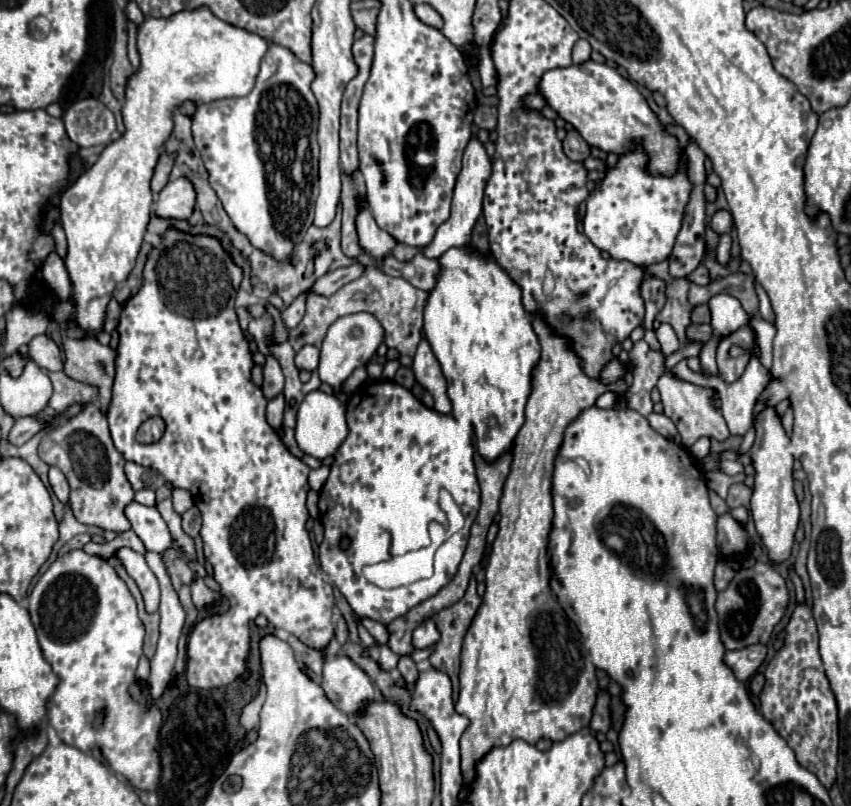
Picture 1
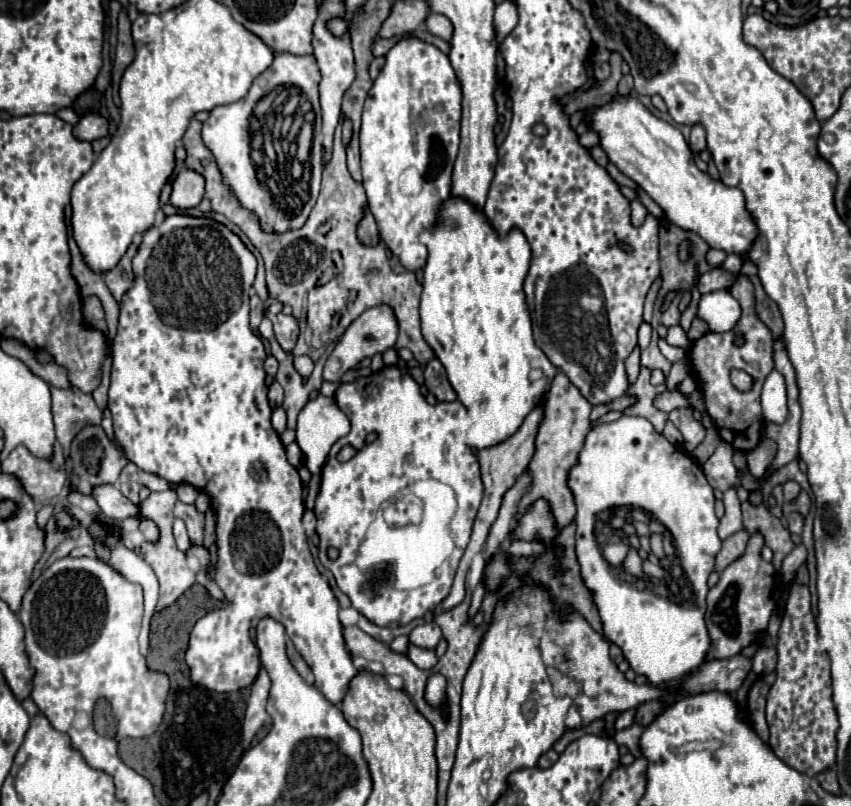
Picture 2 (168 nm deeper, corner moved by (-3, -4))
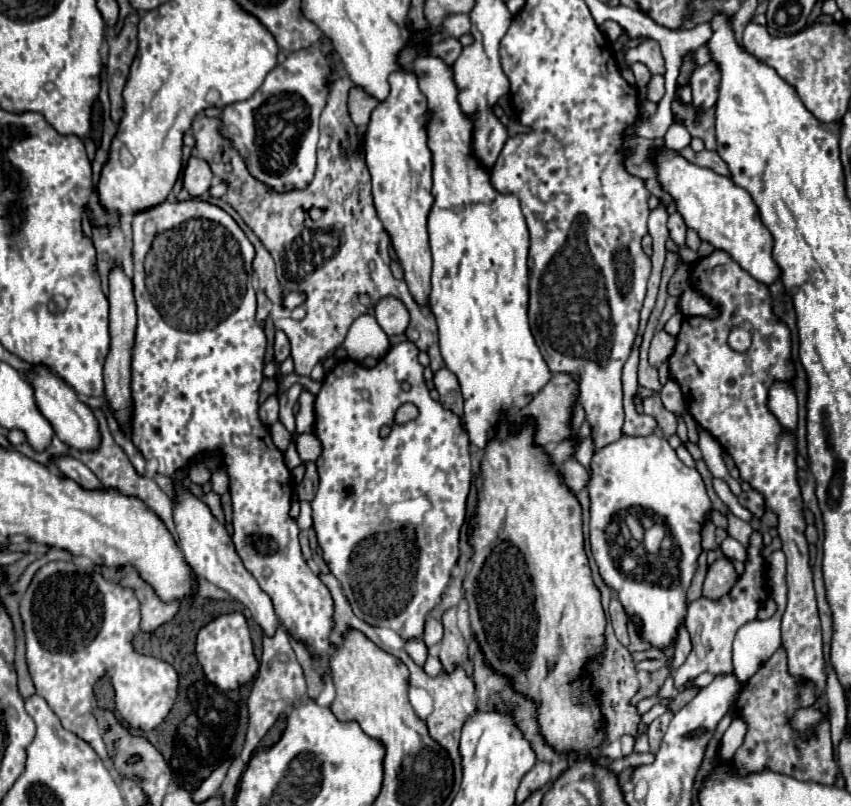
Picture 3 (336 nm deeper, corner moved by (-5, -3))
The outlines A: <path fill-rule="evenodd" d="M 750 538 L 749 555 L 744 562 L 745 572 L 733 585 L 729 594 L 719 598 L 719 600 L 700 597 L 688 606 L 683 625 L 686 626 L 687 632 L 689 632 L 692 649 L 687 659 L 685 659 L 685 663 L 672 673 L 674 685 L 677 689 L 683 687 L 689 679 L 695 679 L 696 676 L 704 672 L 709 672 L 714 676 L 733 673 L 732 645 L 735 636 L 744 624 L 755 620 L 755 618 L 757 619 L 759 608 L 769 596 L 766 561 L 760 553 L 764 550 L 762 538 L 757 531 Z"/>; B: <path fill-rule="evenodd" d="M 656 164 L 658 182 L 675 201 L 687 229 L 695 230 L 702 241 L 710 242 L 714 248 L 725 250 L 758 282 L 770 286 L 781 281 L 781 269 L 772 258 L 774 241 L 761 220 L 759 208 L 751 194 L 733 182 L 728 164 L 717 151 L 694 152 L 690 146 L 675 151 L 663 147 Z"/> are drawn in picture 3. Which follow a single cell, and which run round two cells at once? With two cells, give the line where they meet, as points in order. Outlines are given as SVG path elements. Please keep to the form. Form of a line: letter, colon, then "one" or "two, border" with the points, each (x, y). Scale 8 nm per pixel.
A: one
B: two, border (678, 151), (682, 157), (693, 164), (709, 167), (721, 175), (730, 177)

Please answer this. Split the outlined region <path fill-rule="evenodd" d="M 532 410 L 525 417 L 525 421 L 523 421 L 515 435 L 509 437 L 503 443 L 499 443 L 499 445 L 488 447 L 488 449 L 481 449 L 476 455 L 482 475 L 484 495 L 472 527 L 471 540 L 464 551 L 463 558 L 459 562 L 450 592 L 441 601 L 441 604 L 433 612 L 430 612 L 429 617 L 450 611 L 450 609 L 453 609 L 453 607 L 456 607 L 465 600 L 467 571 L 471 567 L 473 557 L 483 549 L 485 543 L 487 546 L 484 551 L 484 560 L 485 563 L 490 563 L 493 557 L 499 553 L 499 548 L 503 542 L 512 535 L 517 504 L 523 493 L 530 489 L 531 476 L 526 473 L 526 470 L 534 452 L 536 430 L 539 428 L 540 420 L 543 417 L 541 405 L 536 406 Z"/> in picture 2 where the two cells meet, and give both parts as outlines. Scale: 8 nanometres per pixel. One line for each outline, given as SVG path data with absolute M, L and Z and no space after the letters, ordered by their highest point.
M541 405L536 406L532 410L533 411L525 417L525 421L523 421L515 435L509 437L509 439L506 439L503 443L499 443L499 445L488 447L488 449L481 449L476 455L482 475L484 495L472 527L473 533L470 538L471 540L467 545L467 549L464 551L463 558L459 562L450 592L447 594L447 597L441 601L441 604L439 604L433 612L430 612L429 617L444 613L445 611L450 611L450 609L453 609L453 607L456 607L465 600L465 579L468 573L467 571L469 571L471 567L471 561L473 557L483 549L487 536L489 536L491 526L495 520L497 520L499 508L503 503L503 497L507 494L507 491L510 491L511 487L515 485L517 479L526 473L528 464L531 462L534 452L536 430L539 428L540 420L542 420L543 417L543 414L541 414Z
M527 473L521 475L515 485L503 497L503 503L499 508L497 520L493 523L487 536L484 560L490 563L493 557L499 553L499 548L505 540L508 540L514 528L514 516L521 496L530 489L531 476Z

